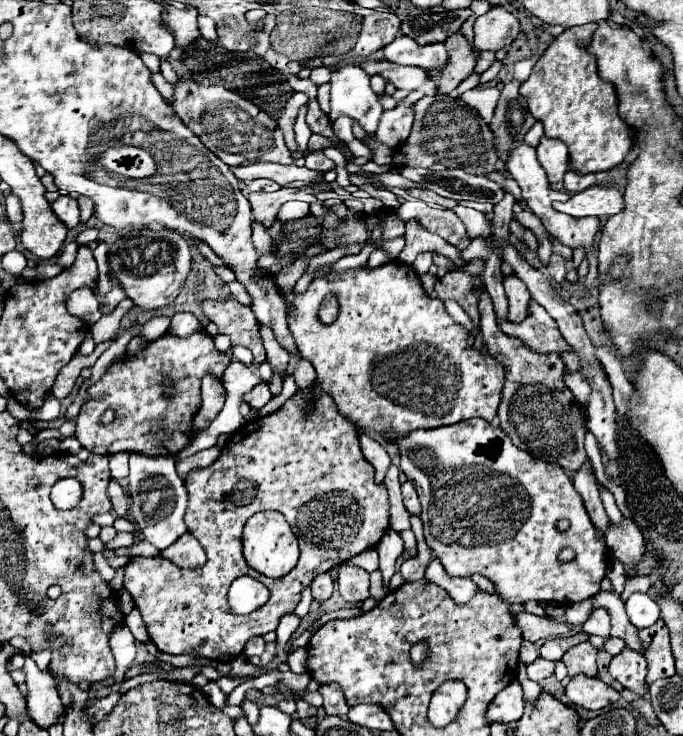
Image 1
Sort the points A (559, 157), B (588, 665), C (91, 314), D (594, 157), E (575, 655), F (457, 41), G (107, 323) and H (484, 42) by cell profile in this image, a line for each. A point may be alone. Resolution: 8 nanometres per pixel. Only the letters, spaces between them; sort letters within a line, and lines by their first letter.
A
B E
C
D
F
G
H

